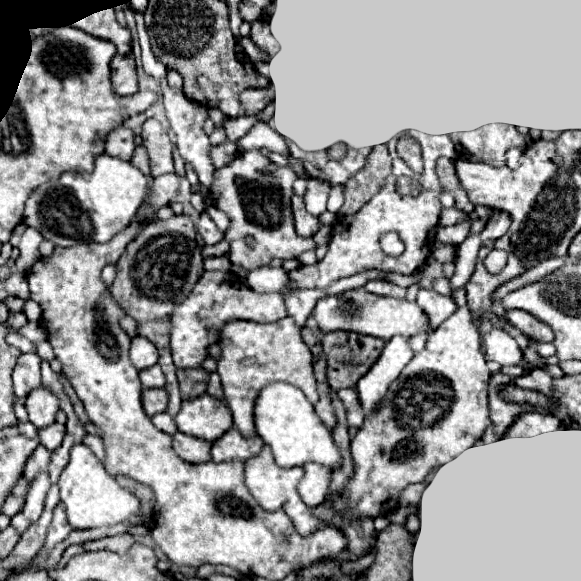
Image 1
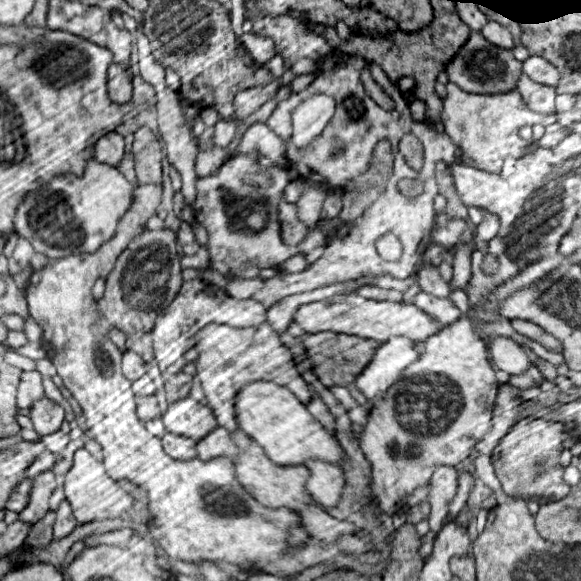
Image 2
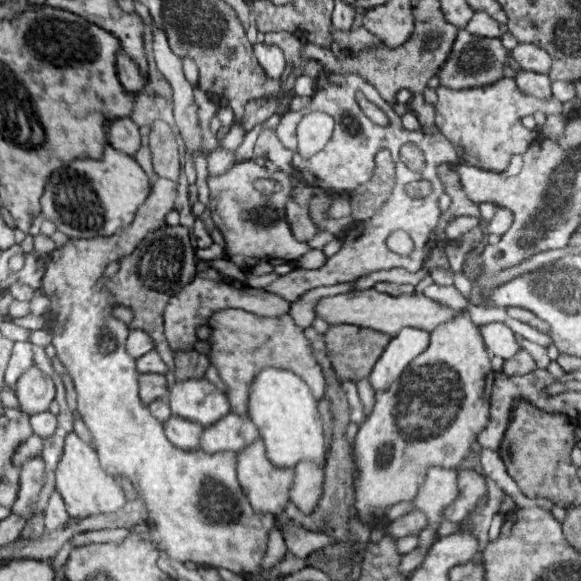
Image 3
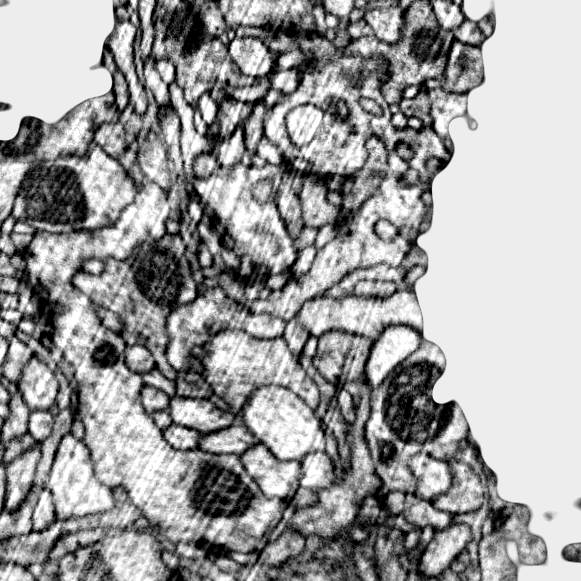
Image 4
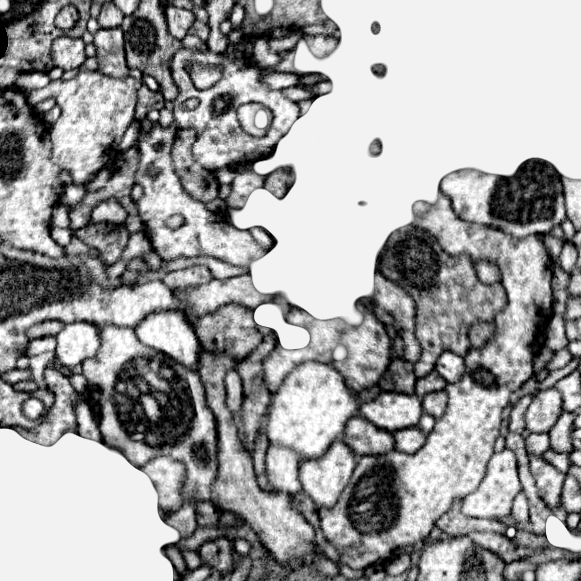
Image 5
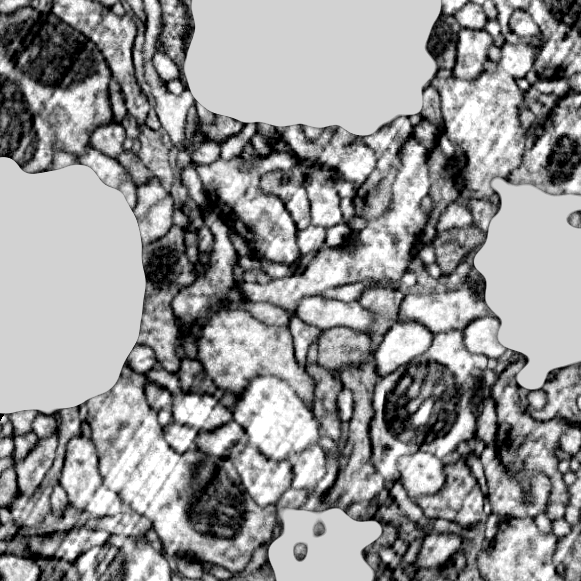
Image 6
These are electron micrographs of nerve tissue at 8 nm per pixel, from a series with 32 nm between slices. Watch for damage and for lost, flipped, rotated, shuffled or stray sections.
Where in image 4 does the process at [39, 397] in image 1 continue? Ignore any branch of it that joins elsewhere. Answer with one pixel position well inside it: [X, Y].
[39, 386]

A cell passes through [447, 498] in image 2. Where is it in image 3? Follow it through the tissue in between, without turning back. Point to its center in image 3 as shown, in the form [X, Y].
[441, 489]

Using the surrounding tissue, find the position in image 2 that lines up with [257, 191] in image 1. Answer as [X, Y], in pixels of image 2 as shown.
[242, 200]

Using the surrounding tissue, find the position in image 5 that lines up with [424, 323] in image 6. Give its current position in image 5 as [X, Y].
[141, 313]

